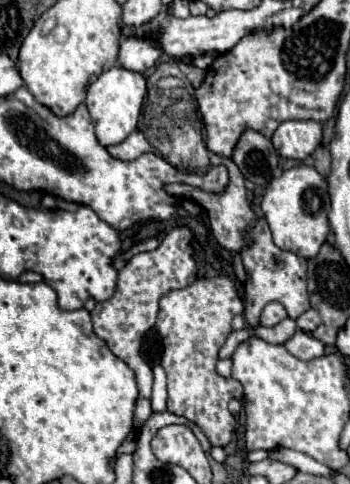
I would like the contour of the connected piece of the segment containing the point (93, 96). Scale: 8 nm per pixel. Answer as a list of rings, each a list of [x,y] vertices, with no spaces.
[[[118,66],[102,72],[96,82],[90,84],[86,106],[92,116],[92,122],[96,126],[96,138],[102,146],[116,146],[124,142],[138,126],[142,102],[146,94],[146,80],[142,74],[134,74],[130,70],[122,70]]]

